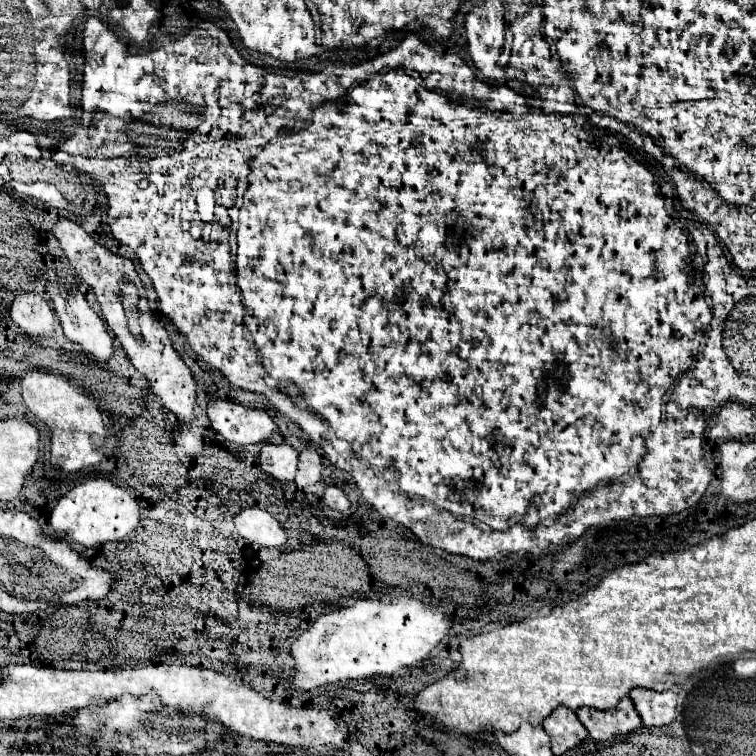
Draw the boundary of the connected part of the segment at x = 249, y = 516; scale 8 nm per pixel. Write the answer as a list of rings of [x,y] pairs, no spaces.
[[[244,507],[236,515],[236,531],[250,545],[268,547],[268,549],[272,547],[282,549],[288,545],[286,529],[270,513],[258,507]]]

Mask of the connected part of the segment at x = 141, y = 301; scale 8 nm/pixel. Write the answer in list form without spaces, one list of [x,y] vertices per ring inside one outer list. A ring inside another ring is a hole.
[[[60,217],[54,223],[54,237],[58,239],[60,247],[64,249],[66,257],[68,257],[74,271],[78,273],[80,281],[86,283],[94,291],[96,301],[100,303],[102,315],[104,315],[108,327],[120,339],[120,345],[128,353],[132,365],[148,379],[150,387],[154,389],[154,395],[158,395],[160,401],[164,403],[164,407],[168,411],[172,411],[178,419],[186,419],[186,423],[194,421],[198,417],[196,415],[196,397],[198,397],[196,381],[186,365],[180,367],[182,359],[180,359],[178,351],[172,347],[172,341],[166,335],[164,327],[160,325],[156,315],[150,311],[147,296],[156,294],[154,288],[142,284],[140,277],[138,277],[138,271],[130,259],[120,257],[120,255],[112,253],[110,249],[106,249],[104,245],[96,243],[96,239],[92,235],[88,235],[78,223],[74,223],[66,217]],[[122,279],[132,281],[136,287],[126,280],[122,281]],[[172,363],[178,363],[178,367],[170,367]]]

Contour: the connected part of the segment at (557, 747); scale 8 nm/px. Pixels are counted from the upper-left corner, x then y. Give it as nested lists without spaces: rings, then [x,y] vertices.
[[[568,707],[554,709],[552,715],[542,723],[542,727],[550,735],[554,755],[562,755],[574,749],[588,737],[586,727],[582,727],[576,713],[570,711]]]

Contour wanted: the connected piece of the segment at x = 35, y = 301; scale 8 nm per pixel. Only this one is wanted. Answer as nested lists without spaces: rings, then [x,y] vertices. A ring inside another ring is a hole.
[[[20,291],[10,307],[10,319],[30,337],[52,337],[58,315],[40,293]]]

